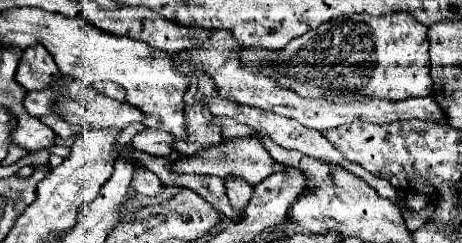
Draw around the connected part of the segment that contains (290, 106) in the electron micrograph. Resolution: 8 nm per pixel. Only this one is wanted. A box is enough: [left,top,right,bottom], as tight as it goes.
[176,30,446,130]

